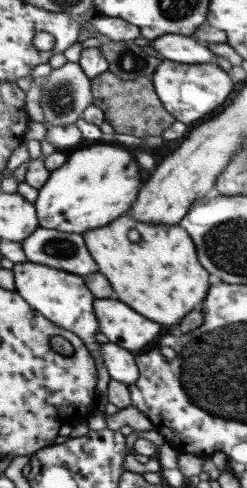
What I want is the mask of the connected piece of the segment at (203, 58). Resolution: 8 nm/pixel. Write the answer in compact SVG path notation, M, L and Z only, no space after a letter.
M163 35L150 40L151 49L159 53L159 57L177 61L177 63L209 63L213 55L209 49L193 41L191 37L181 35Z

